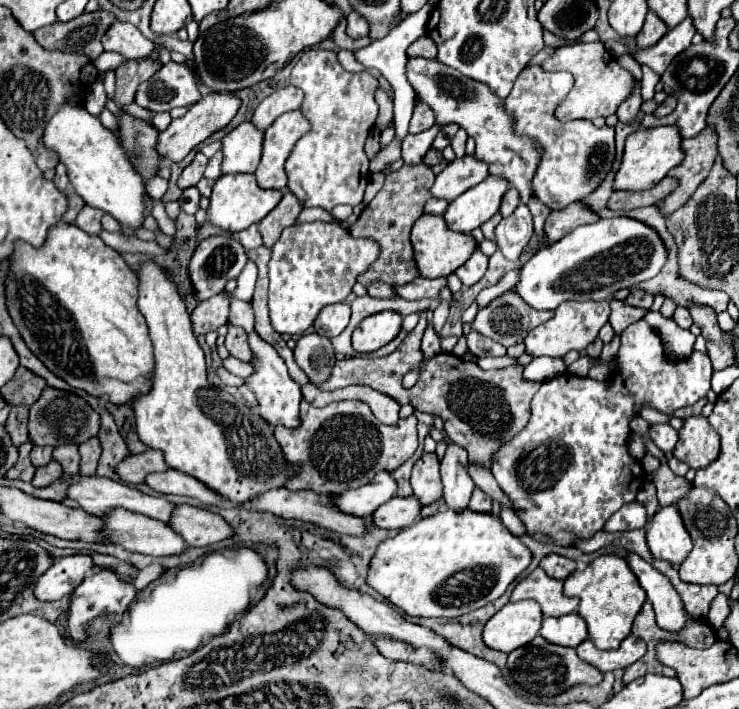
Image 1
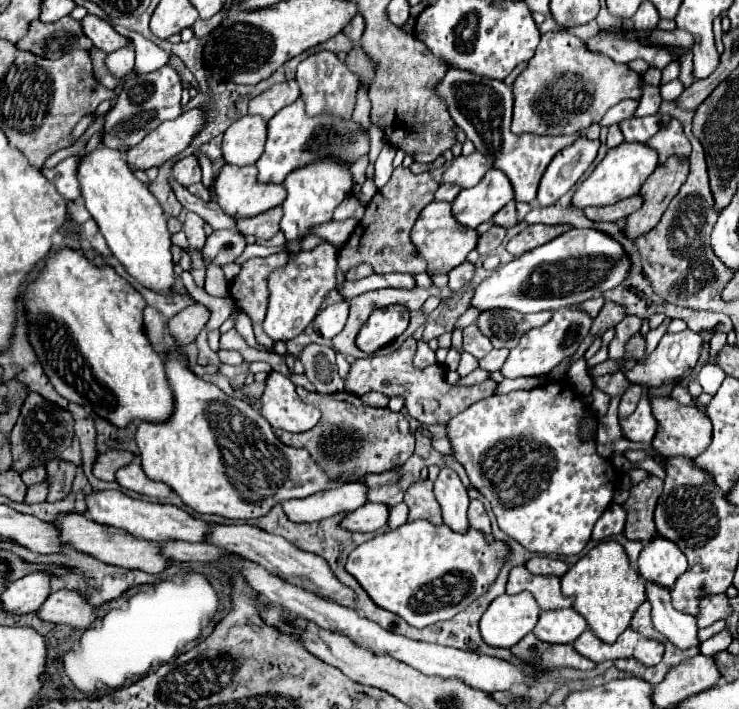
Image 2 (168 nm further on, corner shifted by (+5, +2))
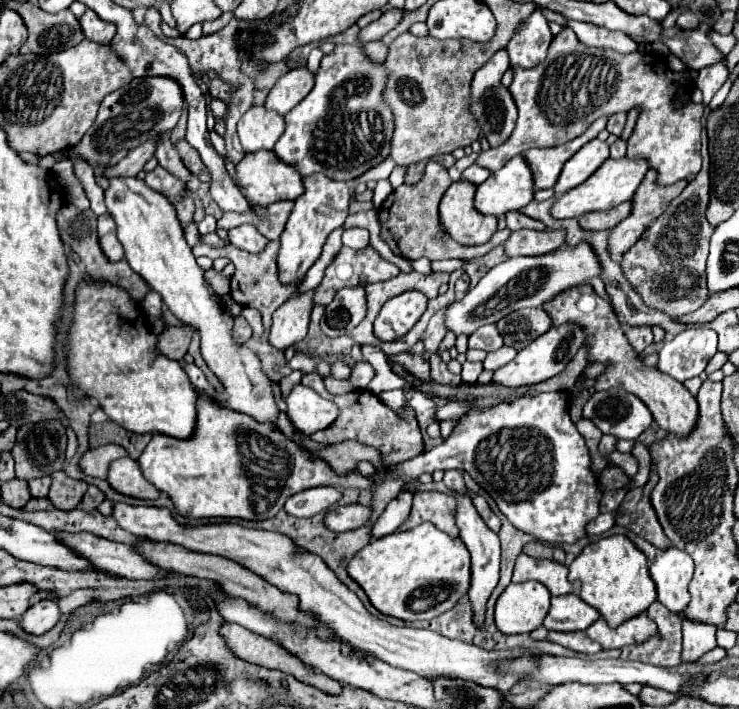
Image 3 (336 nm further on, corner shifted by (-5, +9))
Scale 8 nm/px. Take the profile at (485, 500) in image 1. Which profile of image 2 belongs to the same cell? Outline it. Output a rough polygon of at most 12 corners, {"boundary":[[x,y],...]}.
{"boundary":[[470,501],[470,525],[490,535],[490,519],[480,501]]}

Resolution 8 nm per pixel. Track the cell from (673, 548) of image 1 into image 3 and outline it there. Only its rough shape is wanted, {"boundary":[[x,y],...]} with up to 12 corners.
{"boundary":[[678,548],[662,550],[650,576],[658,600],[670,612],[690,602],[692,558]]}

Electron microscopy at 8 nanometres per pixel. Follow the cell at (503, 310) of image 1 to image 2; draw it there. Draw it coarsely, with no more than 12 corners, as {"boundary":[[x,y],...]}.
{"boundary":[[484,311],[478,327],[496,349],[514,349],[550,311]]}

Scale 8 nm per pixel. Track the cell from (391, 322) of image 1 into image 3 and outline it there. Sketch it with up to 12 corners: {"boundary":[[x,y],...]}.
{"boundary":[[422,292],[390,298],[374,322],[378,340],[402,338],[424,314]]}

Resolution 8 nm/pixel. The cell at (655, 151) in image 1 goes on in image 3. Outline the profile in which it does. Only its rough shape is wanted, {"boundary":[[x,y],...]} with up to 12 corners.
{"boundary":[[608,158],[562,194],[554,218],[578,218],[630,200],[646,158]]}

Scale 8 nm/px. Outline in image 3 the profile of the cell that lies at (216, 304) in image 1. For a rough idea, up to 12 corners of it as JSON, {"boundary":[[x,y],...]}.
{"boundary":[[170,326],[158,338],[158,350],[182,360],[194,328]]}

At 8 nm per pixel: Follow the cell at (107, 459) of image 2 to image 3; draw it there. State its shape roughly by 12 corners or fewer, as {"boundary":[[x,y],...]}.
{"boundary":[[106,444],[88,450],[80,468],[96,478],[118,458],[128,456],[124,446]]}

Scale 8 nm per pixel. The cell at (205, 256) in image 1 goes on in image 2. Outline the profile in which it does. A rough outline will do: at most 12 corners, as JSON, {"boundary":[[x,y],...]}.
{"boundary":[[214,231],[204,257],[216,265],[236,261],[246,247],[238,231]]}

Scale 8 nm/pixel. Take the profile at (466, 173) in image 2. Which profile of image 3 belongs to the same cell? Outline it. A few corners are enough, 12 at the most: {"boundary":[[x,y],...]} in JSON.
{"boundary":[[570,28],[514,68],[518,124],[496,172],[598,116],[641,112],[626,156],[658,184],[700,172],[702,104],[656,54],[584,46]]}

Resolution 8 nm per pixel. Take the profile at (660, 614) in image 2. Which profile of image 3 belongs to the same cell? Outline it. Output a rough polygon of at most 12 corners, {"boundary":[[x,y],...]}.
{"boundary":[[684,614],[682,660],[694,662],[716,646],[712,624]]}

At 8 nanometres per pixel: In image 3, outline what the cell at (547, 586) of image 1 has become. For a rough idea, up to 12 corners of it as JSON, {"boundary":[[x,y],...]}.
{"boundary":[[520,554],[512,582],[536,580],[552,596],[578,592],[568,568]]}

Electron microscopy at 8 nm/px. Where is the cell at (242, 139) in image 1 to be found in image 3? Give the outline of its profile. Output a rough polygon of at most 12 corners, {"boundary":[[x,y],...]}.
{"boundary":[[252,106],[238,122],[244,152],[272,150],[284,118]]}

